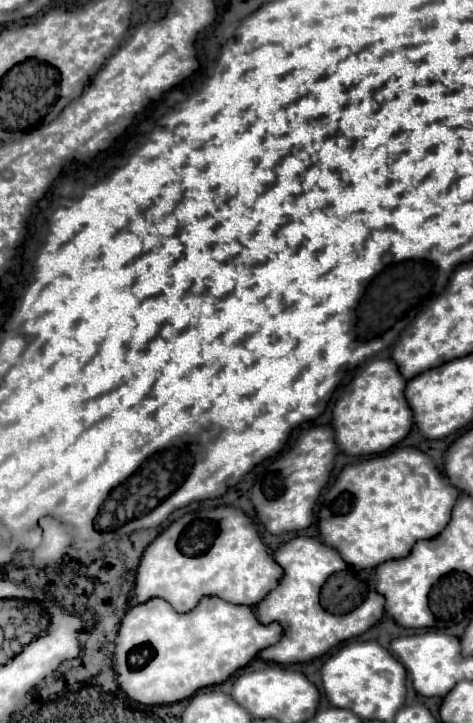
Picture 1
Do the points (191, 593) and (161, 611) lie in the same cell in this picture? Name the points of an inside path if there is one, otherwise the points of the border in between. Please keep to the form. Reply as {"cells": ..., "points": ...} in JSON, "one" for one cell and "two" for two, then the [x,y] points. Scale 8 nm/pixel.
{"cells":"two","points":[[133,602],[142,604],[151,598],[162,598],[180,613],[190,612],[201,601],[201,598],[209,596],[218,596],[234,605],[245,605]]}

